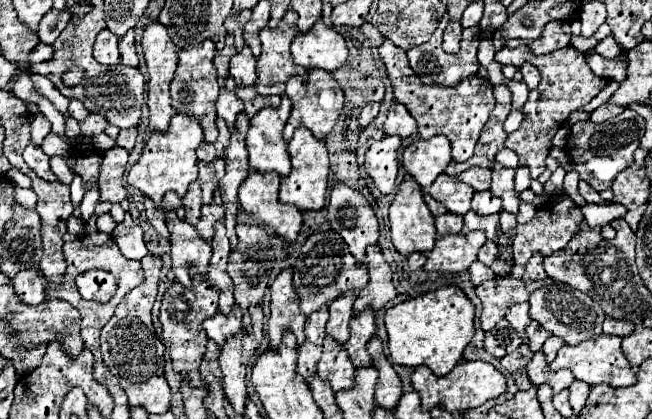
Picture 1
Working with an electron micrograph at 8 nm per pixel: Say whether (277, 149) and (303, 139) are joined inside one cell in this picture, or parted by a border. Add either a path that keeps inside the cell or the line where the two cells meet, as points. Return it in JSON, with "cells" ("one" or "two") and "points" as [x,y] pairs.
{"cells":"two","points":[[282,178],[288,177],[292,169],[292,163],[287,149],[288,142]]}

